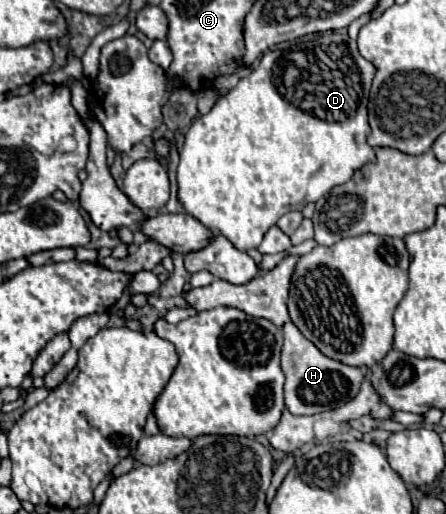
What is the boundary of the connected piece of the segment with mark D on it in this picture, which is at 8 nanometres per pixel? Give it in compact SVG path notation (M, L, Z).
M336 32L320 34L314 40L312 40L312 36L308 36L308 42L306 42L306 38L300 38L296 42L296 46L290 50L266 52L250 76L242 78L234 90L230 90L226 96L218 98L214 108L208 114L198 116L192 122L192 126L188 128L186 138L184 138L184 146L180 152L180 164L178 164L178 176L176 176L176 180L178 180L178 202L184 206L184 210L188 210L194 218L198 218L204 226L226 236L238 250L246 252L250 248L258 248L266 230L270 226L274 226L280 216L284 216L286 212L292 212L292 210L302 210L308 202L318 202L334 186L348 182L352 178L354 170L362 168L366 162L372 162L376 158L374 148L366 144L366 134L370 134L366 106L368 106L368 92L370 92L370 84L372 84L374 74L376 74L374 64L360 56L356 42L350 40L348 36L336 34Z

